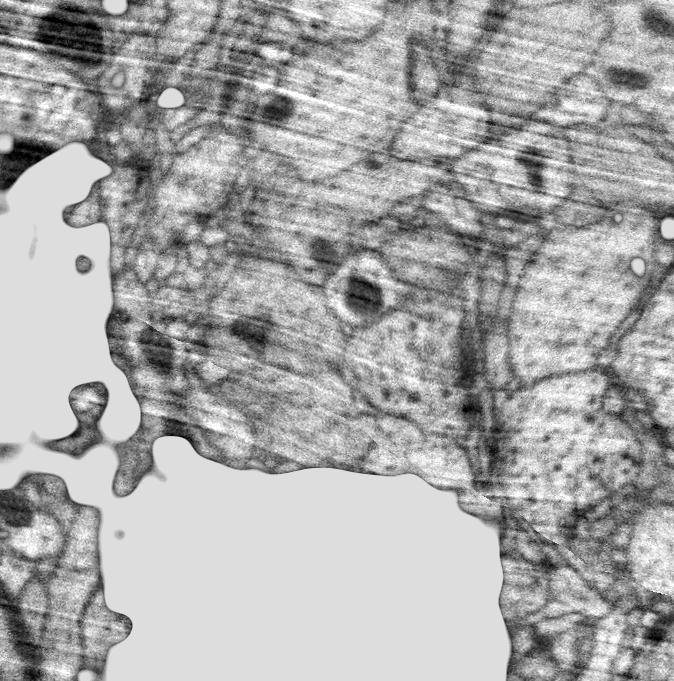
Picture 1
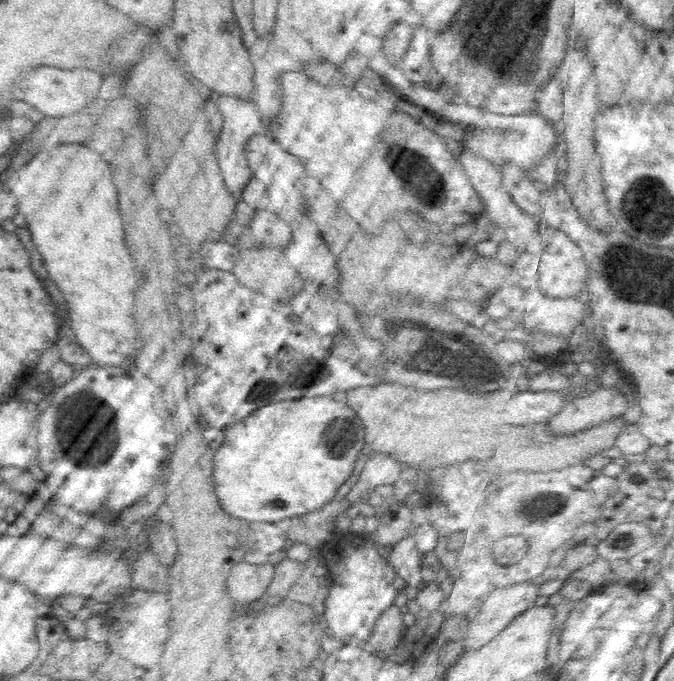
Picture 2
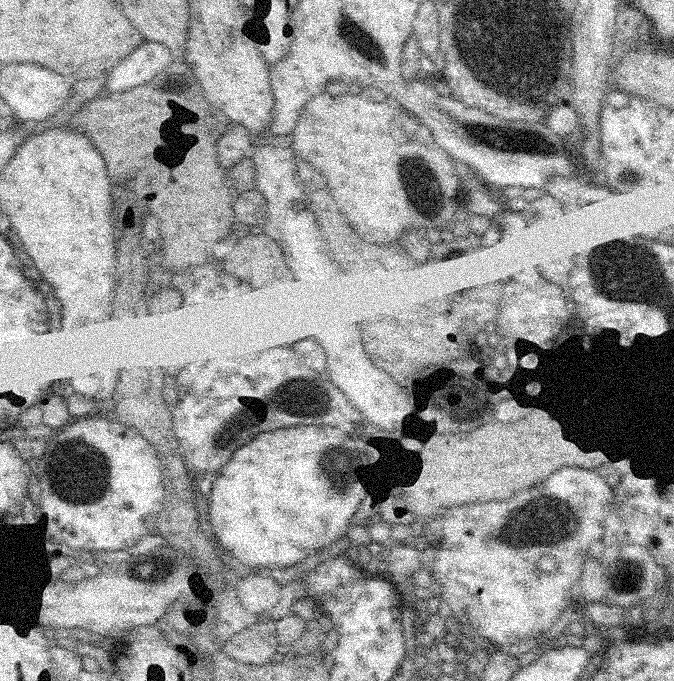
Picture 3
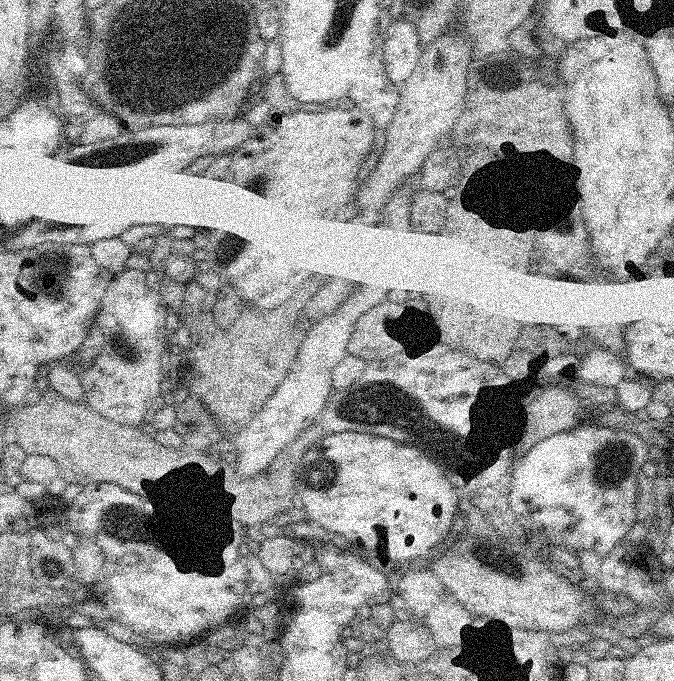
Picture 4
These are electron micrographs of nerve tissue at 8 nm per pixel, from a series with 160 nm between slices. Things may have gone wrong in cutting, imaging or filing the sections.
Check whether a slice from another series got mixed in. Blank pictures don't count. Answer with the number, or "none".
none

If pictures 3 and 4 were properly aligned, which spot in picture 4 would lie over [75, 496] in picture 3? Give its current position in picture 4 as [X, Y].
[614, 490]

